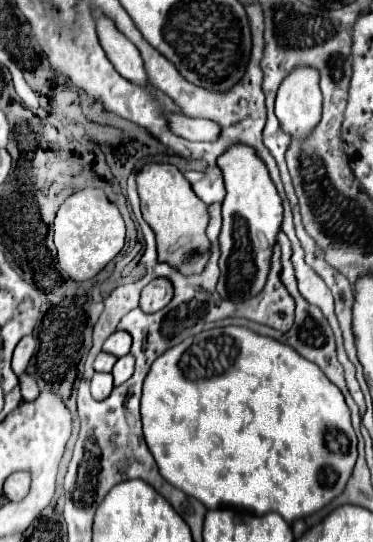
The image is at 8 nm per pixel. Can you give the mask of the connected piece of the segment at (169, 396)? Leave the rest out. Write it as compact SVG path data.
M221 327L203 331L183 343L171 347L161 357L155 359L151 371L143 385L143 399L141 399L141 419L143 419L143 435L145 441L159 465L161 475L175 487L183 489L187 495L195 495L195 499L203 501L209 509L217 509L225 503L231 503L239 509L245 509L255 515L263 515L269 511L279 511L287 523L313 515L315 511L329 505L335 497L339 497L353 473L357 461L357 437L351 427L349 407L341 391L327 379L327 375L311 361L303 359L295 349L285 343L279 343L271 337L257 335L247 327Z

